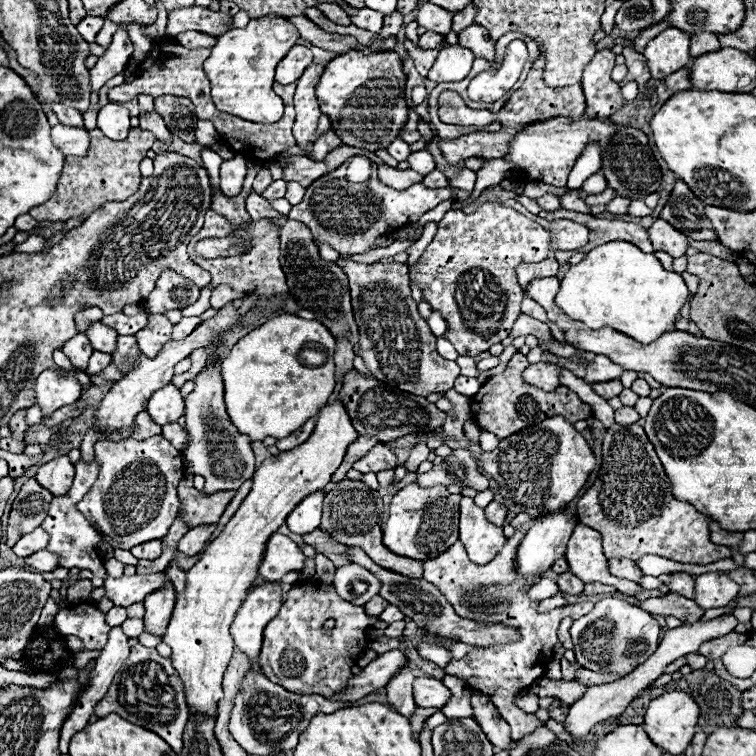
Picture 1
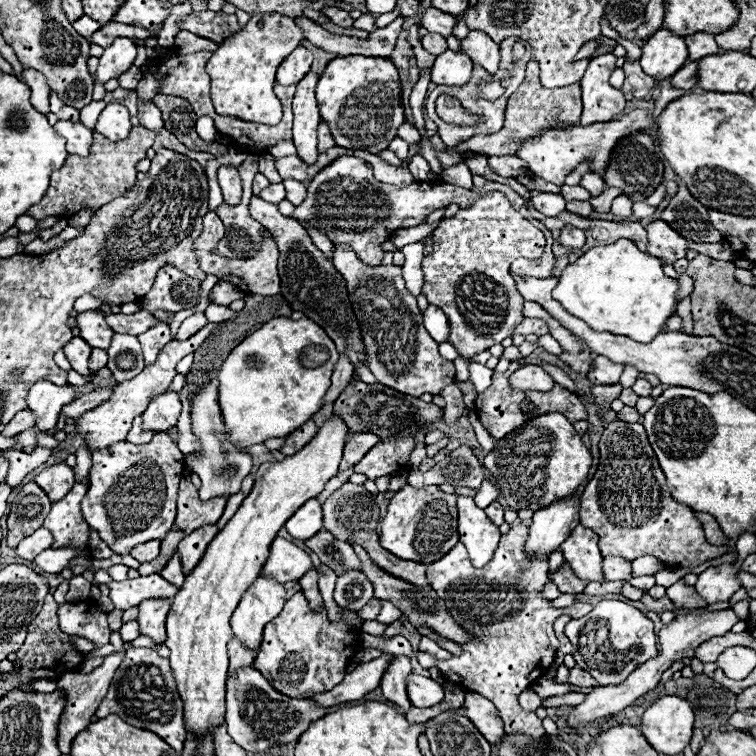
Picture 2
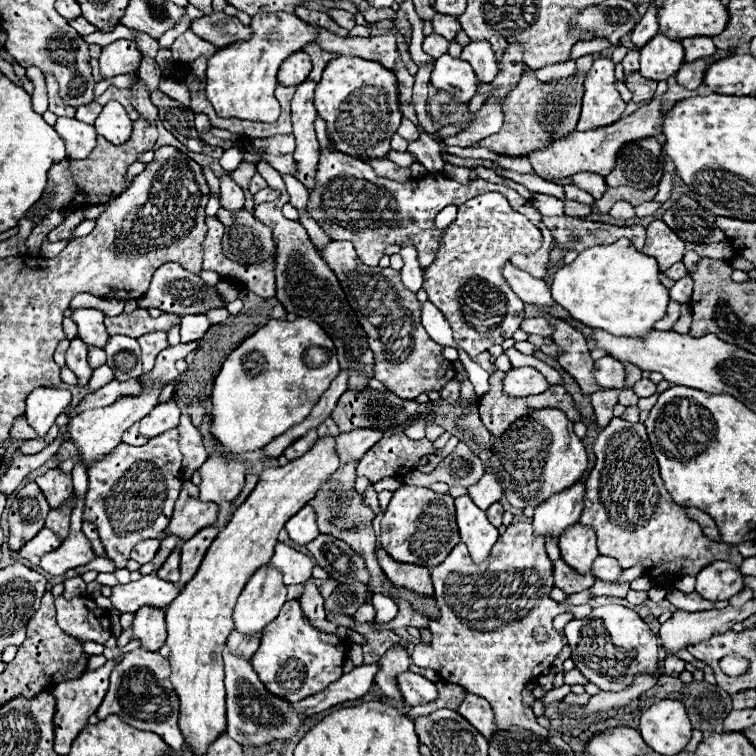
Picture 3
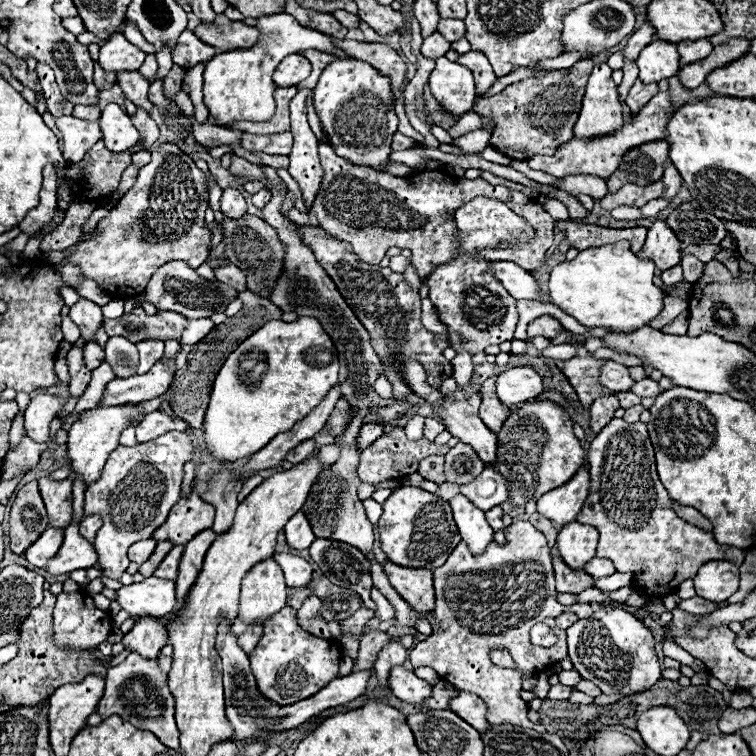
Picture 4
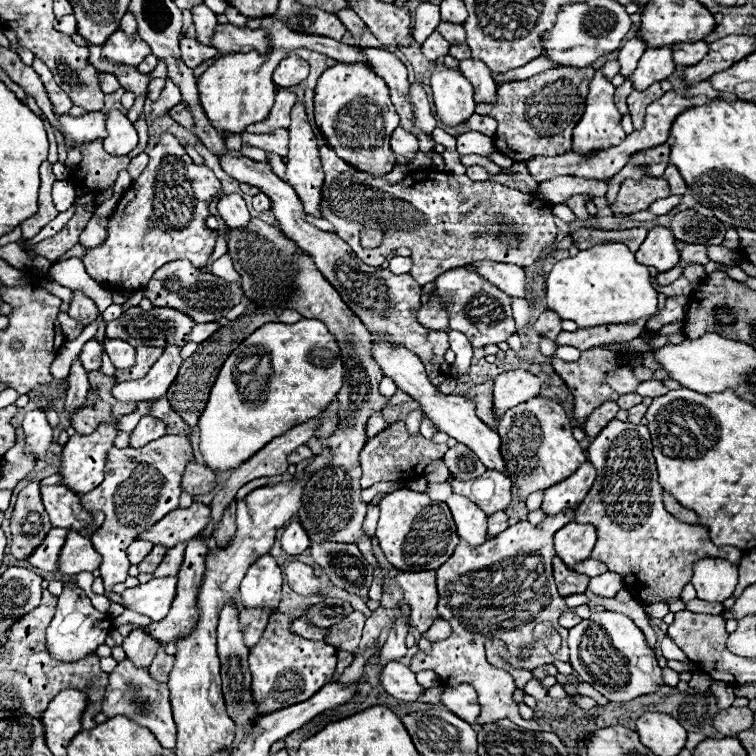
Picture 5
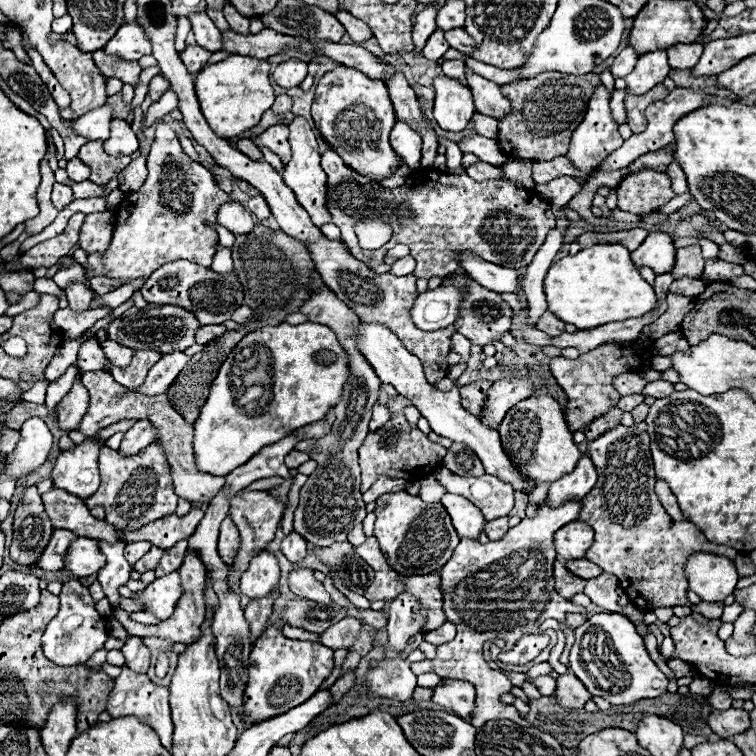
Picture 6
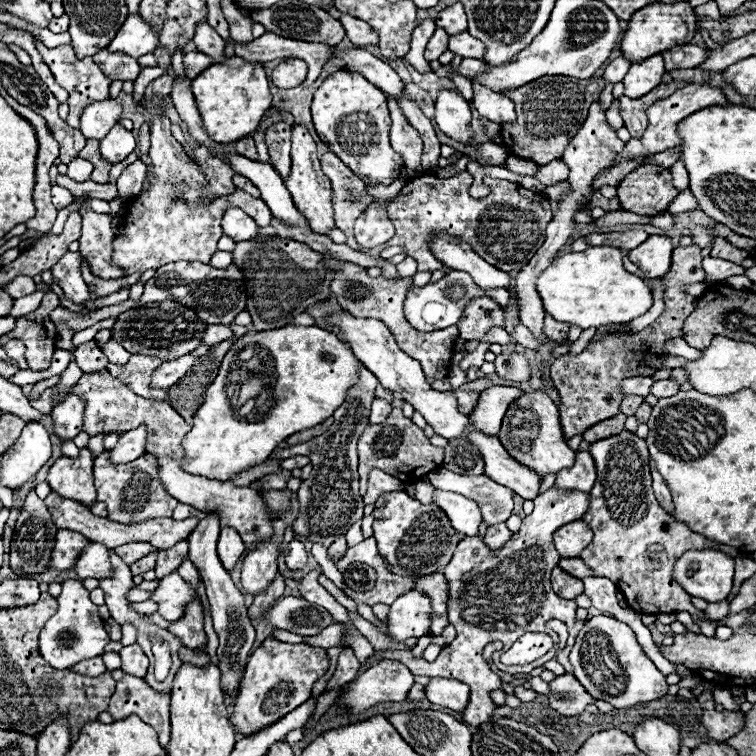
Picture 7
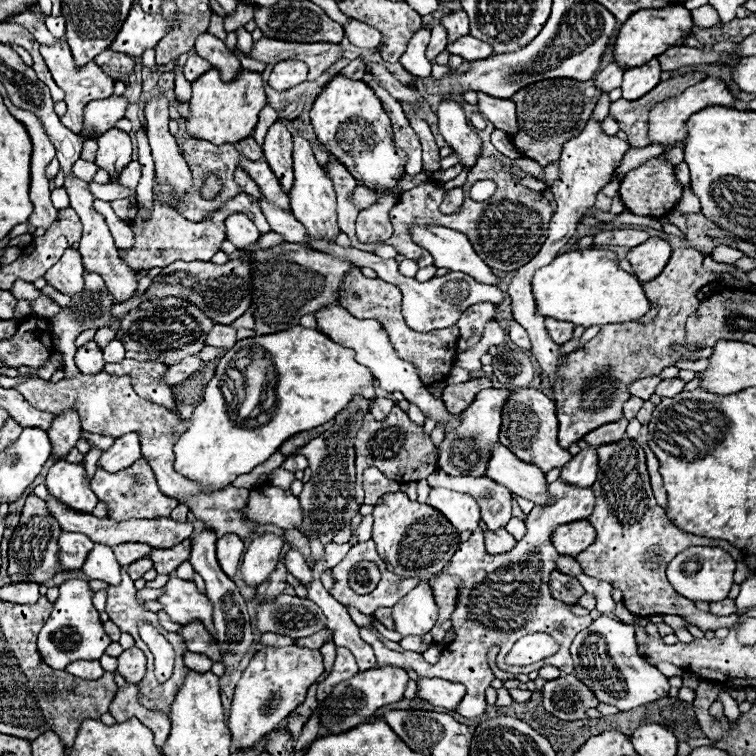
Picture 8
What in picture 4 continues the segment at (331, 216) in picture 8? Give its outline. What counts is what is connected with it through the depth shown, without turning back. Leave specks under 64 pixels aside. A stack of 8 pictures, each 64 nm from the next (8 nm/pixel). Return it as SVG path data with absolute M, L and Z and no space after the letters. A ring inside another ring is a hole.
M300 88L290 102L290 118L292 118L290 132L294 136L294 148L290 152L290 168L288 168L292 178L300 184L308 208L320 186L318 138L308 126L308 110L306 110L306 98L310 92L312 92L310 88Z

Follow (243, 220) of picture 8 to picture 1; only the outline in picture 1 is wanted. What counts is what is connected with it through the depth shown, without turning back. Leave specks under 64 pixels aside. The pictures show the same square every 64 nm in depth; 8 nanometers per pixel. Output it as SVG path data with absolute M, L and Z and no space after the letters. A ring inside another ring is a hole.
M234 156L220 166L220 188L228 196L236 196L242 190L246 178L246 158Z

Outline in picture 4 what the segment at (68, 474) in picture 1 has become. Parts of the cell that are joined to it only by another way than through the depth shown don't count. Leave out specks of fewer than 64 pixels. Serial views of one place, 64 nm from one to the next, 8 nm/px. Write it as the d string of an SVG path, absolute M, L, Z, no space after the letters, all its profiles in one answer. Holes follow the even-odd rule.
M44 476L38 480L48 518L54 528L66 528L72 522L72 478L52 480Z

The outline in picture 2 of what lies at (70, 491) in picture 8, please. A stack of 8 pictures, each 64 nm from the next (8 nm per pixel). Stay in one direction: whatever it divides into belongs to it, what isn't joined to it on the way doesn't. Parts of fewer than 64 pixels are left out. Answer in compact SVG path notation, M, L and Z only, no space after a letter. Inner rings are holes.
M208 322L202 330L198 330L198 332L196 332L194 336L190 336L188 340L172 340L172 342L168 342L168 344L160 350L158 360L156 360L154 364L146 366L146 368L144 368L138 376L134 376L132 380L118 382L118 384L114 386L114 390L112 390L112 396L110 396L106 402L102 402L98 408L94 408L94 410L82 414L82 416L76 420L76 430L86 438L88 448L94 452L94 450L98 450L98 448L110 446L112 442L126 440L126 434L128 434L128 430L130 430L130 426L132 426L132 420L134 420L136 416L144 414L148 402L150 402L156 394L162 394L162 392L170 386L170 382L172 382L172 378L174 378L174 366L176 366L186 354L198 350L198 348L204 344L204 340L212 334L212 330L216 330L218 326L222 326L222 322Z

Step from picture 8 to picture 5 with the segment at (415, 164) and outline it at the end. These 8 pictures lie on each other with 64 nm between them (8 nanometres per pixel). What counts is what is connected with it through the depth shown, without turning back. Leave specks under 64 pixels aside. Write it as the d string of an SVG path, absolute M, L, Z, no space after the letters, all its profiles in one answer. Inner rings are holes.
M400 126L394 130L390 144L392 150L400 156L412 156L418 150L418 138L414 134L406 134L406 130L402 130Z

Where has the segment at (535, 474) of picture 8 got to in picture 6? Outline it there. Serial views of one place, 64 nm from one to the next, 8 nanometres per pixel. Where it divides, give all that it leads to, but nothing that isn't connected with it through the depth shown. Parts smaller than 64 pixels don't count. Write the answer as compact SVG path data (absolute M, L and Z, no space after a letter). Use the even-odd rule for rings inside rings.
M362 322L360 324L358 340L362 342L360 344L360 352L374 366L376 374L380 376L380 380L386 382L386 384L392 384L398 390L398 394L402 394L408 400L412 400L412 404L422 412L422 416L430 422L430 428L436 434L440 434L444 438L450 438L454 442L466 444L468 448L472 448L478 454L478 458L482 460L482 464L484 464L484 468L486 468L488 474L496 474L498 478L504 478L504 482L510 482L514 486L514 490L530 492L532 482L528 482L520 472L516 472L516 468L512 466L512 462L508 462L508 456L504 454L504 450L500 446L500 434L498 434L498 430L486 428L480 422L478 416L474 416L472 412L468 412L466 408L462 408L458 388L454 388L450 392L440 392L432 384L428 384L426 378L424 378L424 370L422 370L420 360L412 352L408 352L402 346L402 342L388 328L384 328L380 324L364 324Z

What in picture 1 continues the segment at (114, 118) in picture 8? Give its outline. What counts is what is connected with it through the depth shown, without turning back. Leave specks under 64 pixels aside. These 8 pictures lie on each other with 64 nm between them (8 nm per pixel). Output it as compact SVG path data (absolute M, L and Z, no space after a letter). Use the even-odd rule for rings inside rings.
M58 124L52 128L52 142L64 156L84 156L88 150L88 130Z

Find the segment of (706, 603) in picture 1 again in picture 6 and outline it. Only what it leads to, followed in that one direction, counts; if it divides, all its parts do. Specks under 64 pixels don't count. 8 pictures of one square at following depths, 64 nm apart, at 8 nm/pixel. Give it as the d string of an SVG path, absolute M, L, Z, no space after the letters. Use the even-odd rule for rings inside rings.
M708 552L694 554L694 558L688 560L684 570L690 590L696 592L704 602L726 600L734 592L738 582L734 562Z

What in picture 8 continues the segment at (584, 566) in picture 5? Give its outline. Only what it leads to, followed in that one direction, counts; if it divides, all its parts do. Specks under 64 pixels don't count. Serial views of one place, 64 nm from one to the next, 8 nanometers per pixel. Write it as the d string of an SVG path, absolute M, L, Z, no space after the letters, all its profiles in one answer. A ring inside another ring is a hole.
M558 558L556 560L556 570L568 574L568 576L578 576L578 574L584 574L582 572L582 566L574 560L574 558Z

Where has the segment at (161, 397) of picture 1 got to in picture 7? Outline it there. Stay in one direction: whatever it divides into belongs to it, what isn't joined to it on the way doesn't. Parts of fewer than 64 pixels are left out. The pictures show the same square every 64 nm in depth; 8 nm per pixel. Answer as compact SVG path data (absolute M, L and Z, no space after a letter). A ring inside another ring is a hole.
M138 426L136 430L128 430L120 436L116 448L110 450L110 460L114 464L124 464L124 462L130 462L130 460L136 460L142 452L144 452L144 446L146 446L146 426Z

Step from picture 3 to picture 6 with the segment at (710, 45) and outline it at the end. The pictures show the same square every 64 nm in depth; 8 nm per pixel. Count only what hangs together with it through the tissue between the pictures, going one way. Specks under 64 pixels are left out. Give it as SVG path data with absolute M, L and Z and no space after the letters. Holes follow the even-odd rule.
M674 44L668 48L668 64L672 68L692 68L702 56L704 46L702 44Z

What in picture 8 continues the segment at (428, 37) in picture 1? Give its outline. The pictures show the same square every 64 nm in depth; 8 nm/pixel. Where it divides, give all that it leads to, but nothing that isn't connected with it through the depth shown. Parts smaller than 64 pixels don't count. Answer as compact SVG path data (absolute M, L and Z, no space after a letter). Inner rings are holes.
M432 26L432 40L430 40L430 44L428 44L426 58L428 58L428 60L434 60L440 52L446 50L446 44L448 44L448 38L446 38L444 26Z

